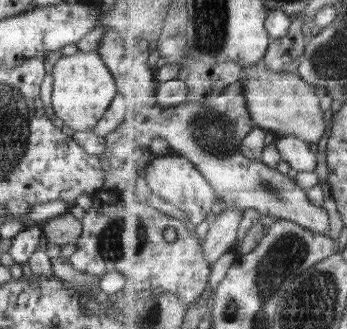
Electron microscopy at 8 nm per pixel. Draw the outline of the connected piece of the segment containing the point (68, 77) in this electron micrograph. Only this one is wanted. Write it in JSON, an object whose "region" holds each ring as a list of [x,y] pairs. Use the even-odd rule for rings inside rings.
{"region":[[[78,50],[75,54],[61,56],[53,65],[53,90],[50,106],[61,121],[65,130],[91,131],[111,105],[117,95],[117,83],[107,63],[97,51]]]}

